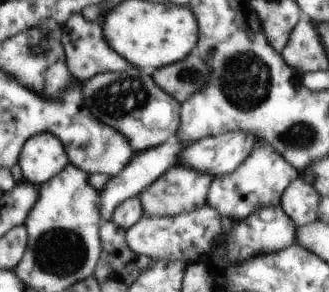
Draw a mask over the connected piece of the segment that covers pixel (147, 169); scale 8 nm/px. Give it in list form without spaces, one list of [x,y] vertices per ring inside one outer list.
[[[176,135],[169,137],[165,142],[159,146],[147,149],[146,151],[135,153],[128,161],[127,166],[123,168],[118,175],[110,177],[106,185],[100,190],[100,202],[98,210],[102,216],[103,222],[109,221],[112,217],[113,211],[118,204],[124,200],[137,197],[138,194],[153,184],[166,170],[172,166],[179,164],[178,154],[187,143],[180,141]]]

